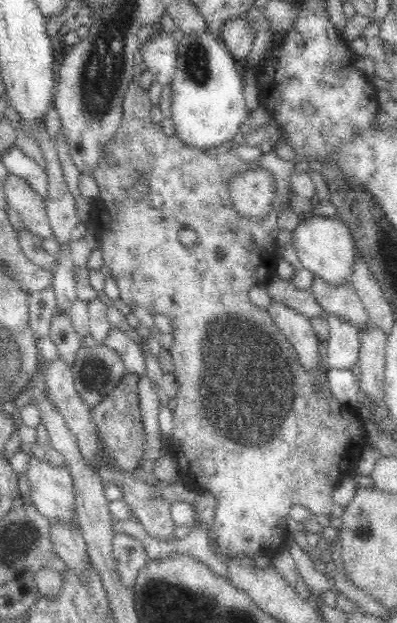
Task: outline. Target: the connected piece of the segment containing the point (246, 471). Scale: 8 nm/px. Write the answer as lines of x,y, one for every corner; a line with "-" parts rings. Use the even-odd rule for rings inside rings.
136,80
129,85
127,92
124,94
122,105
123,120
121,120
121,125
114,137
106,142
103,152
100,154
98,167
95,167
92,172
99,189
96,197
101,200
103,212
107,216
107,218
99,218
99,230
103,230
101,236
99,236
99,248
101,248
101,253
103,253
105,266
110,268
111,276
116,281
121,301
130,309
136,307
145,308
145,311
154,318
158,316
164,317
168,322
167,326
173,332
174,344
168,350
174,363
173,376
180,388
179,393
176,395
176,406
172,412
173,426
167,450
177,460
179,480
188,484
193,490
203,493
209,492
215,498
216,505
211,528
217,535
216,542
220,550
227,554
243,554
250,557
253,554
269,552
269,550
271,552
282,552
290,542
291,521
288,512
291,506
296,504
305,506
311,512
313,518
320,514
342,518
345,508
333,500
333,490
337,488
337,484
342,480
341,466
343,466
343,472
349,472
349,468
353,468
351,462
359,458
361,448
365,449
367,446
363,442
363,437
365,437
364,421
357,419
354,408
345,406
334,398
327,382
327,374
323,373
317,378
314,374
310,374
300,364
295,348
271,319
268,310
255,306
249,299
249,290
258,284
265,284
269,275
275,271
279,260
276,241
280,229
277,227
277,214
271,214
269,218
263,218
263,220
247,220
239,216
239,213
234,209
231,198
229,198
228,183
231,182
233,177
253,169
269,170
275,176
275,180
287,176
287,196
281,196
281,206
283,206
284,202
284,204
291,207
291,196
293,196
291,174
295,170
295,165
290,161
277,157
273,150
267,154
262,153
256,161
245,162
233,151
235,145
232,146
231,141
205,150
185,146
174,134
167,136
161,130
160,125
153,122
151,119
152,104
150,98
147,91
143,90
-
143,175
147,175
147,179
149,179
149,192
137,201
128,192
137,181
140,181
-
183,228
191,228
195,232
195,243
189,248
182,245
179,237
177,237
177,234

